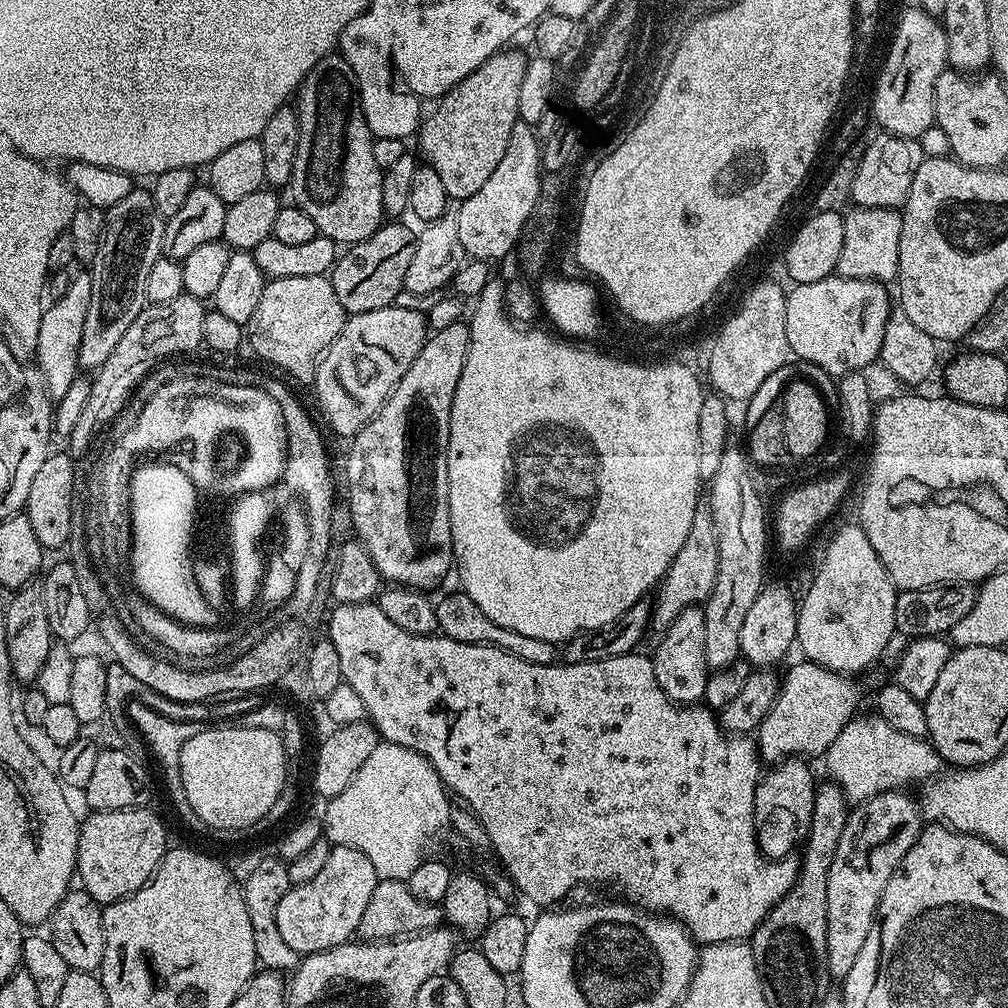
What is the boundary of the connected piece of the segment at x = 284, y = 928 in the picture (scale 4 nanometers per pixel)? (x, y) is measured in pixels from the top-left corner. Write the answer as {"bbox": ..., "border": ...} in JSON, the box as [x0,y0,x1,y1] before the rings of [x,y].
{"bbox":[277,844,378,954],"border":[[[337,844],[330,850],[325,868],[310,882],[293,884],[278,905],[277,924],[283,941],[292,950],[307,954],[349,943],[359,933],[362,914],[374,894],[378,877],[362,850]]]}

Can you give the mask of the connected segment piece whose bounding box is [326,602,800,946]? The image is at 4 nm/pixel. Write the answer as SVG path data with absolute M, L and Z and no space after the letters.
M374 602L366 604L336 604L333 609L332 617L328 620L328 632L326 632L326 636L327 639L334 642L334 650L338 650L338 662L342 662L342 674L344 675L343 683L349 684L358 694L358 698L362 698L362 706L366 706L366 710L368 711L367 719L387 743L406 746L410 750L422 754L431 762L434 770L438 770L438 778L444 783L449 793L451 793L455 799L457 796L457 798L460 799L457 801L471 811L473 815L476 816L478 822L482 824L482 829L490 836L490 842L492 843L491 851L494 853L494 856L500 859L501 866L508 871L508 876L512 879L513 886L516 887L530 903L544 904L540 906L556 906L561 902L567 901L564 899L566 899L579 884L609 884L612 888L624 888L622 896L625 901L635 904L637 908L645 908L647 912L663 914L678 921L678 923L683 924L684 927L688 929L688 935L696 941L697 945L707 946L710 944L731 944L733 942L747 941L752 933L756 931L757 926L766 919L769 910L794 886L796 875L800 873L799 863L792 858L785 858L783 860L768 859L768 857L761 854L760 847L756 841L754 798L756 797L756 788L760 784L760 777L762 775L762 761L755 739L748 734L736 734L729 738L724 729L720 727L717 713L707 706L701 706L700 704L689 704L687 706L674 704L672 699L664 693L662 686L658 686L658 678L654 678L654 666L647 655L639 656L639 651L633 650L621 656L615 656L614 658L606 658L605 660L583 660L577 664L569 664L567 662L535 664L534 662L526 662L522 658L514 658L514 654L503 652L501 648L495 648L494 646L471 644L470 642L454 642L454 638L443 634L437 634L435 636L410 634L406 630L402 630L402 626L394 626L394 622L390 622L390 618L386 618L386 614L382 614L382 610Z

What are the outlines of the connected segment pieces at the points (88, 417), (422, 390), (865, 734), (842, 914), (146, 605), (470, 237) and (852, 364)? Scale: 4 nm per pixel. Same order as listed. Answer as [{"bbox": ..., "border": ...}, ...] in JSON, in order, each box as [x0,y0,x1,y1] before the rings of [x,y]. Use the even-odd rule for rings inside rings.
[{"bbox":[66,295,206,457],"border":[[[190,295],[174,298],[174,302],[153,304],[145,307],[143,312],[130,322],[130,330],[122,334],[118,346],[114,346],[114,354],[106,358],[101,368],[95,369],[91,377],[90,396],[82,414],[78,417],[73,430],[66,438],[66,448],[73,457],[81,457],[94,441],[97,435],[96,427],[112,420],[124,408],[124,403],[132,396],[136,383],[155,366],[159,360],[167,356],[176,356],[179,352],[192,352],[204,344],[202,322],[206,311],[205,301]]]},{"bbox":[344,322,468,590],"border":[[[453,322],[445,328],[437,328],[429,335],[427,342],[422,346],[418,358],[402,374],[400,381],[396,383],[396,388],[389,394],[384,405],[378,410],[378,414],[372,421],[355,436],[351,437],[352,449],[348,452],[348,465],[344,472],[348,475],[348,512],[352,515],[352,528],[355,539],[366,546],[370,558],[374,558],[374,566],[380,571],[381,577],[389,585],[404,584],[407,588],[418,588],[421,590],[432,590],[432,587],[447,574],[448,568],[453,567],[452,559],[452,535],[450,534],[450,522],[452,521],[452,511],[448,505],[448,431],[450,430],[450,418],[452,417],[452,403],[454,402],[454,390],[458,386],[458,378],[462,378],[462,366],[468,353],[468,326],[464,322]]]},{"bbox":[826,714,942,801],"border":[[[877,714],[862,716],[852,719],[844,727],[842,734],[838,738],[834,738],[834,742],[826,753],[828,772],[832,775],[829,776],[831,783],[840,787],[849,801],[859,801],[861,799],[860,792],[867,793],[869,791],[869,789],[867,790],[868,776],[936,776],[939,774],[940,768],[942,769],[940,755],[927,739],[902,733]]]},{"bbox":[826,792,922,982],"border":[[[880,792],[871,796],[849,811],[846,830],[838,838],[838,851],[826,882],[826,954],[829,977],[836,982],[844,981],[850,974],[850,966],[854,966],[866,943],[866,934],[870,934],[876,923],[876,907],[880,905],[882,890],[886,890],[886,882],[890,882],[910,846],[920,837],[922,827],[922,808],[917,797],[915,800],[904,792]]]},{"bbox":[88,521,232,658],"border":[[[132,521],[126,523],[126,538],[124,542],[114,541],[110,545],[88,545],[88,556],[92,560],[92,567],[96,569],[96,576],[103,586],[104,594],[109,603],[122,606],[132,618],[133,622],[150,638],[178,655],[178,658],[185,658],[187,654],[195,656],[213,654],[220,650],[225,650],[232,642],[232,636],[229,631],[216,629],[195,629],[193,625],[181,624],[179,620],[168,616],[164,611],[154,607],[143,595],[136,590],[131,592],[118,593],[119,576],[125,573],[129,563],[130,550],[132,546]],[[102,554],[111,554],[111,556],[102,556]]]},{"bbox":[454,119,542,259],"border":[[[517,119],[510,130],[510,139],[497,169],[485,185],[470,198],[459,203],[454,219],[458,226],[459,242],[471,259],[504,259],[519,243],[524,224],[536,205],[542,179],[541,143],[535,127]]]},{"bbox":[786,274,894,378],"border":[[[835,274],[818,282],[797,284],[787,293],[786,336],[793,357],[801,356],[803,363],[814,363],[832,377],[839,378],[848,372],[863,372],[864,368],[877,363],[882,350],[883,334],[886,332],[888,316],[894,309],[888,301],[888,292],[879,280],[846,278]]]}]

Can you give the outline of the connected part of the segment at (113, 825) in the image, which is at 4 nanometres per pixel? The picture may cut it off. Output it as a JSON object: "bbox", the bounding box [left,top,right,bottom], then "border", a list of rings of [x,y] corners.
{"bbox":[76,806,170,905],"border":[[[141,806],[109,812],[93,811],[88,814],[92,816],[83,817],[76,855],[78,884],[100,905],[113,904],[132,896],[151,880],[152,873],[164,859],[164,853],[170,847],[168,832],[150,809]]]}

